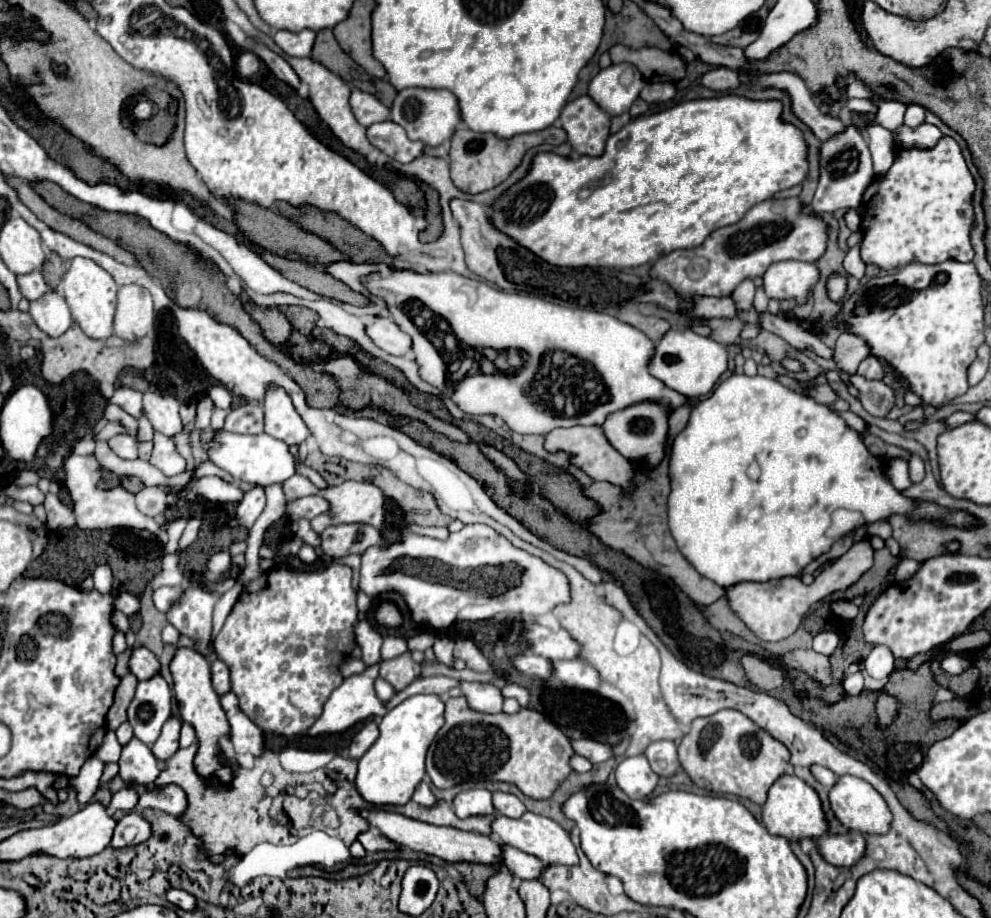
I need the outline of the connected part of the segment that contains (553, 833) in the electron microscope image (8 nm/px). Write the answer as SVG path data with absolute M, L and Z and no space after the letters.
M525 812L519 820L513 820L513 818L507 818L507 816L495 816L491 826L493 826L491 838L497 840L497 836L499 836L499 840L503 844L519 848L519 850L523 850L531 856L537 856L545 864L571 866L571 864L577 864L577 860L579 860L569 832L551 818L545 818L545 816L539 816L539 814L533 814L533 812Z

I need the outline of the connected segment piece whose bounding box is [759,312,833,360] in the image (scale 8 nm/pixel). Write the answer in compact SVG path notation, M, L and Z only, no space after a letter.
M761 312L759 314L759 322L765 330L781 336L789 346L801 350L801 352L811 352L815 356L821 356L825 360L833 358L833 348L829 348L823 340L819 340L815 334L801 330L797 324L785 320L785 318L777 318L771 312Z

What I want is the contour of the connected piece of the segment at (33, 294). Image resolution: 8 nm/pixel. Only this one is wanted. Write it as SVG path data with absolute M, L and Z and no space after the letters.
M39 270L25 274L25 276L19 276L17 280L19 280L19 290L27 300L39 300L49 290L49 286L45 284Z

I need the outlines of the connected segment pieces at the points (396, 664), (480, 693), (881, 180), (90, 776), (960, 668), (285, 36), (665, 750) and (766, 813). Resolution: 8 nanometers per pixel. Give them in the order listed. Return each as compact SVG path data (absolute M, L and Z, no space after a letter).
M403 654L393 660L383 660L379 676L383 680L387 680L395 690L401 690L401 688L409 686L409 682L413 682L421 674L421 670L423 670L423 666L413 662L411 654Z
M459 682L459 688L473 710L487 712L487 714L501 712L503 694L497 686L481 684L481 682Z
M943 136L933 148L901 148L895 146L895 162L885 176L877 176L863 194L861 204L861 260L875 264L881 270L903 268L911 262L939 264L945 260L971 262L975 248L971 244L971 230L975 222L973 214L973 192L975 178L971 176L963 158L961 146L951 138Z
M91 756L91 758L83 764L79 776L69 778L69 784L71 784L71 788L77 792L77 796L81 796L81 798L91 798L91 796L97 792L97 786L99 786L97 766L101 766L101 762L99 762L95 756Z
M951 656L951 658L945 658L941 662L941 668L947 672L947 674L961 674L969 668L971 660L969 658L963 658L963 656Z
M277 30L273 34L273 40L289 56L309 56L315 42L315 32L313 30L301 30L301 32Z
M669 740L649 744L649 748L645 750L645 756L649 758L653 772L657 772L659 776L671 778L681 768L681 762L677 760L677 746Z
M783 774L769 788L769 798L763 806L763 824L769 830L769 834L785 836L789 842L795 842L801 838L821 838L829 830L829 822L823 812L819 794L805 780L791 774Z

